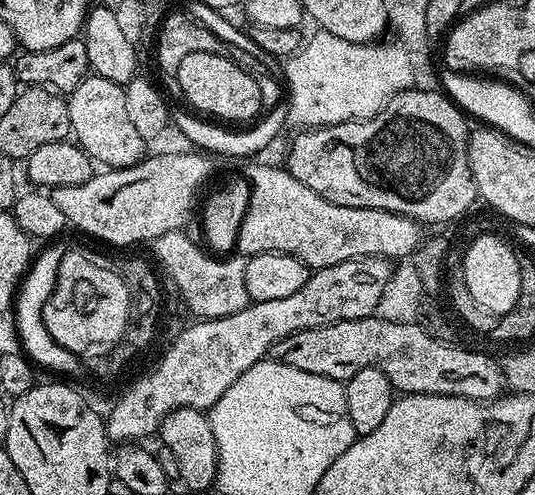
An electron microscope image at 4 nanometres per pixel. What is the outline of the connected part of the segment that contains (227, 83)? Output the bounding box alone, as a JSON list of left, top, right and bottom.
[176,53,264,122]

